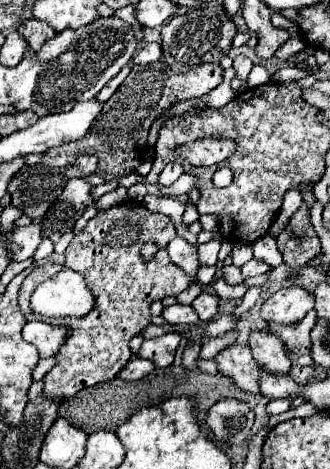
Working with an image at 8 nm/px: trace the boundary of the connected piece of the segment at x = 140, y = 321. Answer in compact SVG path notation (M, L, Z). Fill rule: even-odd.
M125 201L121 205L115 205L115 207L109 207L109 209L103 209L99 211L93 219L89 219L89 223L73 237L73 241L69 243L69 247L65 249L65 267L67 269L73 269L77 273L81 273L85 277L85 283L87 287L91 289L91 293L95 295L97 299L97 305L95 309L83 317L83 319L47 319L47 317L37 317L45 323L51 323L51 325L63 325L67 329L67 337L65 337L65 343L61 345L61 349L55 353L55 367L43 377L43 395L49 397L49 399L69 399L73 397L75 393L79 393L81 389L85 387L93 387L97 383L103 383L103 381L111 381L125 365L127 361L131 359L131 349L129 349L129 341L133 335L137 335L143 327L149 325L149 319L151 319L151 313L149 313L149 305L153 301L161 301L163 297L167 295L177 295L181 293L183 289L189 287L191 279L177 267L171 263L167 251L165 251L165 245L177 235L175 231L175 225L173 221L163 215L163 213L153 213L153 211L147 211L141 203L135 203L135 201ZM145 241L155 241L161 251L153 257L153 261L145 263L139 255L141 247Z

